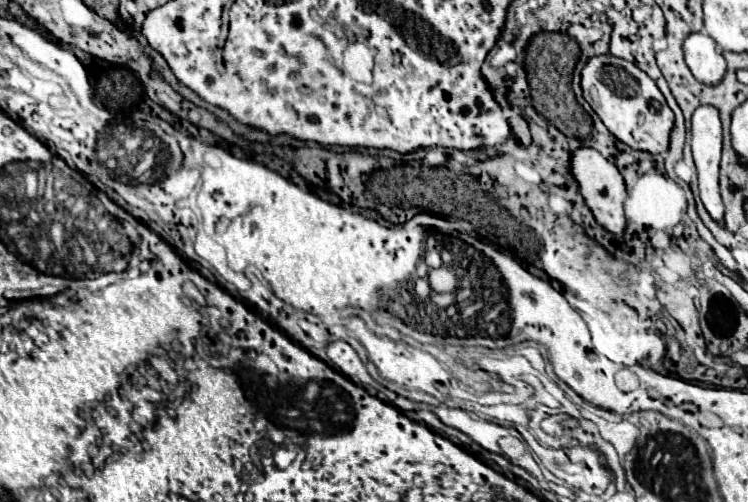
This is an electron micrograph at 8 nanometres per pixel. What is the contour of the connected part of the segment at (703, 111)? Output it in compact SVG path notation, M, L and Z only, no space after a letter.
M699 106L693 112L693 120L691 120L693 128L691 128L691 146L693 146L693 158L695 158L695 166L699 172L699 192L701 192L701 200L707 208L707 212L721 222L723 220L723 202L719 196L719 160L721 160L721 118L719 118L719 110L715 106Z

